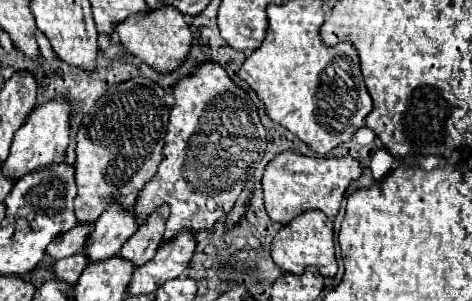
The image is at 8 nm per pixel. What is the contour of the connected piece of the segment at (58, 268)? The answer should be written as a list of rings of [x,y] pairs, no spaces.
[[[81,252],[81,254],[75,254],[71,258],[65,258],[65,260],[59,260],[53,264],[53,276],[61,282],[67,282],[67,284],[75,284],[79,280],[79,274],[83,272],[83,268],[87,266],[87,256]]]

